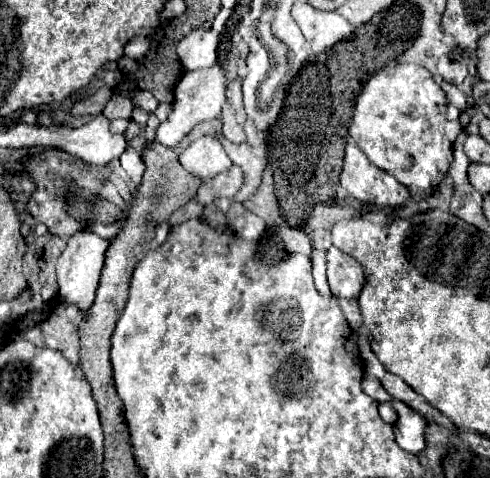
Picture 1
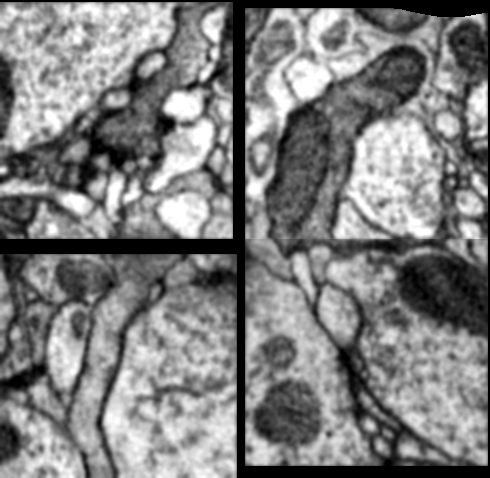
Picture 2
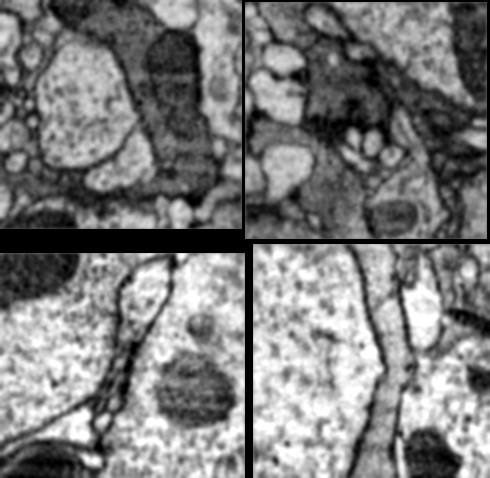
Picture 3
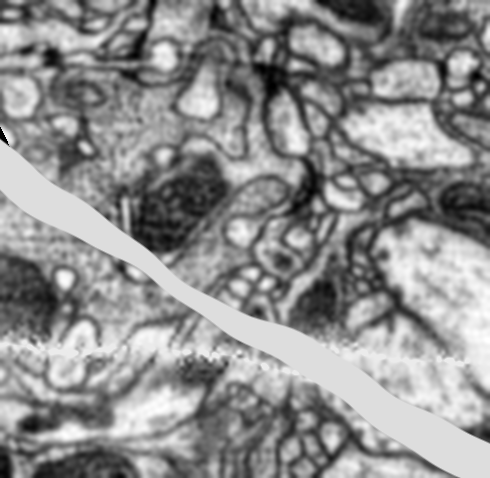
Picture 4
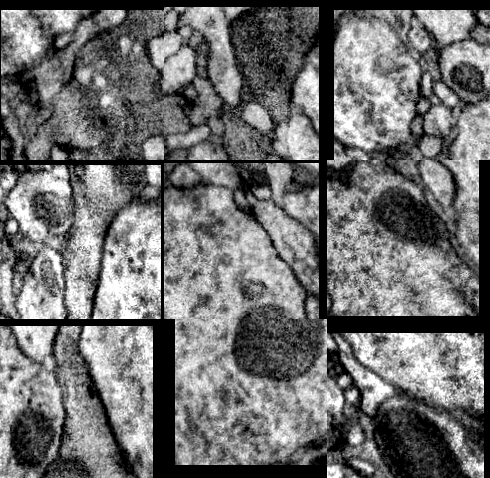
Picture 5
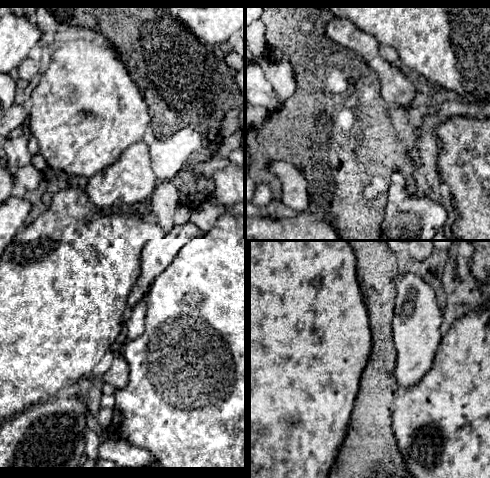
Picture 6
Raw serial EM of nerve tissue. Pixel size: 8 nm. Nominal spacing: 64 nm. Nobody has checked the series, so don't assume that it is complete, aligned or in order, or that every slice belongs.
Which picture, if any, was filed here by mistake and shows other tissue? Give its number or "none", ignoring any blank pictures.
4

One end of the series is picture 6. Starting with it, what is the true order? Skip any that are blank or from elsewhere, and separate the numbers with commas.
6, 5, 3, 2, 1

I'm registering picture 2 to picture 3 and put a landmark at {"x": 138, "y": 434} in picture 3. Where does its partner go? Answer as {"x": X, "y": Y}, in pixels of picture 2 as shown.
{"x": 345, "y": 457}

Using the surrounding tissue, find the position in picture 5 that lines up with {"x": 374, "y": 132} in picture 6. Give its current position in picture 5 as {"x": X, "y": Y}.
{"x": 78, "y": 115}

